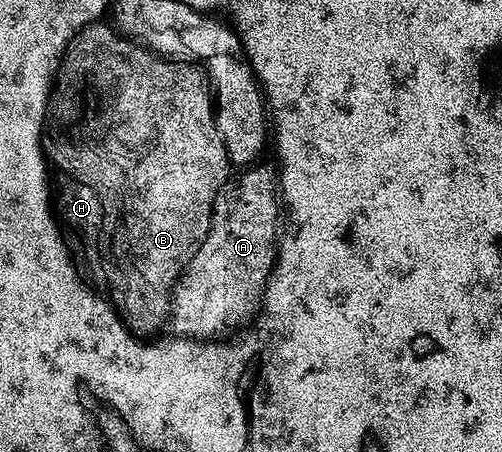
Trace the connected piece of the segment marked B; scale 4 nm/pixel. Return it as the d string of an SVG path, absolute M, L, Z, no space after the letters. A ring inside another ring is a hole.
M98 20L85 26L80 33L73 38L69 43L68 49L65 50L65 55L61 59L61 67L57 70L57 76L53 84L53 93L49 95L49 112L45 116L45 132L43 135L43 146L47 151L47 158L54 167L58 165L65 166L70 173L76 174L77 178L83 182L88 182L93 186L93 176L101 176L97 178L99 182L99 194L104 198L105 210L109 210L108 221L104 221L104 225L100 229L100 238L98 240L99 248L101 249L101 268L105 274L105 284L107 287L107 295L111 303L112 309L116 310L121 321L124 322L126 328L131 334L136 334L138 338L145 340L150 336L157 336L166 329L167 323L170 321L171 303L173 302L173 286L177 283L177 279L181 277L182 272L179 270L182 262L186 262L189 253L192 253L192 248L197 243L197 239L201 238L201 233L205 230L206 219L208 213L209 199L213 195L215 184L221 175L221 168L228 162L228 154L224 147L223 139L213 136L211 132L211 124L209 120L209 106L207 106L207 98L205 92L205 82L202 81L200 74L196 70L185 70L185 66L165 66L165 62L157 62L157 58L149 58L149 54L141 53L141 50L133 50L133 46L129 46L129 42L123 41L120 29L111 27L105 23L105 20ZM159 126L163 126L163 136L175 136L177 148L179 152L183 152L183 140L185 140L185 148L193 148L193 156L191 162L193 166L187 166L187 158L185 158L185 166L181 166L179 160L179 174L173 182L173 178L169 178L167 184L167 174L165 172L157 172L157 153L153 151L159 140ZM105 144L117 144L115 150L107 148ZM187 168L193 168L193 174L187 174Z

